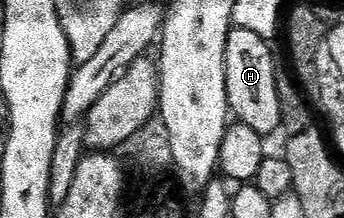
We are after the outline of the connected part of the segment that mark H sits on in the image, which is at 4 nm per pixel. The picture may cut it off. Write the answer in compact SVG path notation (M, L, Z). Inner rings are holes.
M233 28L226 39L224 70L226 71L226 95L231 116L239 124L254 127L262 135L269 135L282 125L282 107L278 99L276 71L278 62L272 54L273 46L254 35L254 31Z

